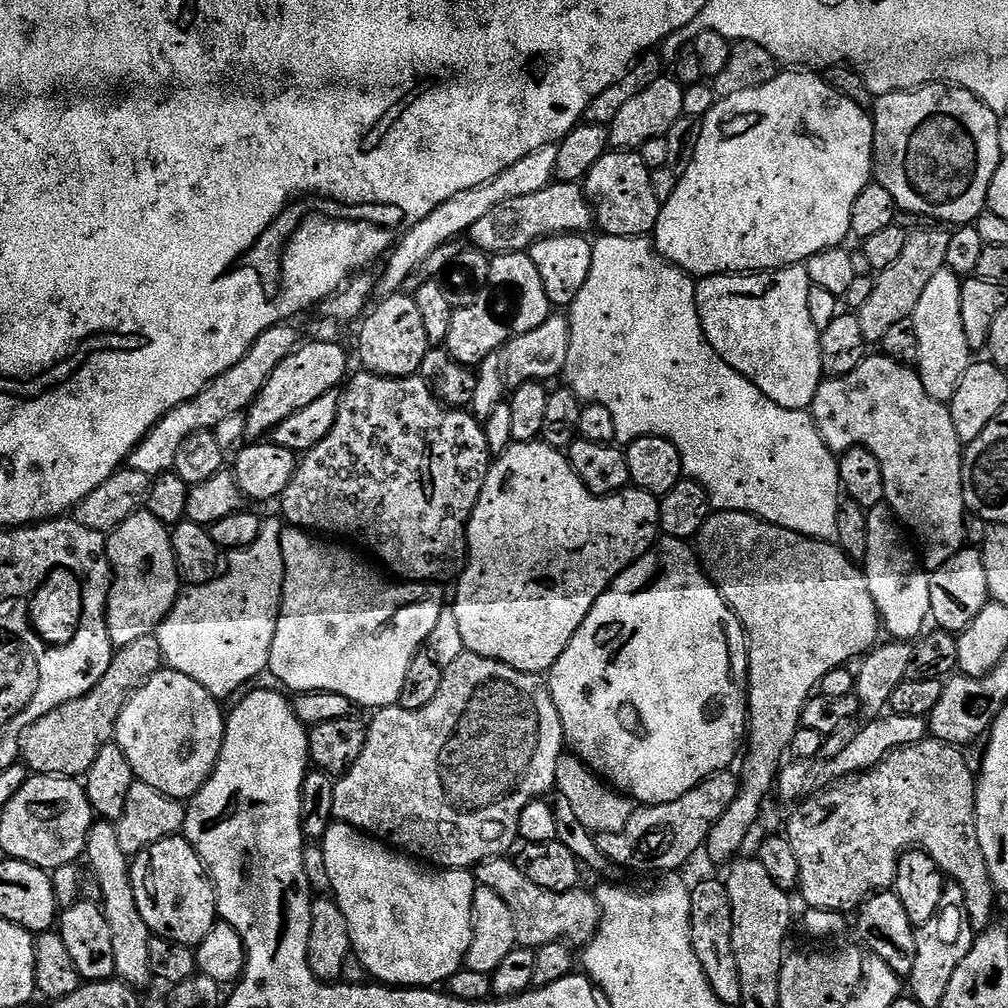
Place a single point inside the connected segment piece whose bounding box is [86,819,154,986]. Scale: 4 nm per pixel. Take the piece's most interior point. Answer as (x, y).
(110, 863)

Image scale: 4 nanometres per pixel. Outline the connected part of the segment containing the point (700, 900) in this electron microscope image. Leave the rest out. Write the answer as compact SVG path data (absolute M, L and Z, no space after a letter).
M704 880L692 888L692 945L702 970L712 983L714 994L725 1006L739 1005L742 998L742 978L738 978L738 962L734 962L732 941L732 899L727 883L720 880Z

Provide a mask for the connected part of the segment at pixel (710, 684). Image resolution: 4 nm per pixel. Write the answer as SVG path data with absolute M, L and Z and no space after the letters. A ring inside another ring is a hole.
M660 538L649 547L644 555L638 557L636 561L626 571L611 584L603 594L598 598L598 602L594 602L594 606L590 610L590 614L586 614L586 622L582 622L582 626L578 626L578 634L574 634L574 638L570 638L570 646L566 646L566 650L562 650L562 658L558 658L558 662L552 667L551 672L547 673L546 683L550 694L554 698L554 706L558 706L558 714L562 722L562 730L567 747L571 749L575 755L579 756L597 776L603 778L617 792L631 798L637 805L647 806L650 804L669 804L678 798L682 798L682 794L686 794L690 790L694 790L703 782L707 776L713 776L716 772L723 772L731 769L732 759L741 751L742 745L746 740L748 730L748 641L744 635L744 627L740 624L740 620L734 613L732 607L722 598L722 594L712 583L712 579L708 573L704 571L697 553L688 549L689 545L683 540L674 540L671 538Z

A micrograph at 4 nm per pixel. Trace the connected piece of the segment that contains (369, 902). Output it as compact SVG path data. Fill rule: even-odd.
M333 822L328 825L326 834L322 841L324 847L324 872L328 875L328 880L332 883L331 895L336 901L336 905L346 914L346 926L350 930L352 939L352 950L355 959L360 959L360 964L369 972L373 981L379 982L384 986L399 986L402 988L427 988L443 985L455 972L459 972L462 965L468 959L470 942L472 941L472 903L474 894L478 887L471 871L463 868L438 868L429 866L419 859L407 854L401 854L393 850L387 843L381 842L366 832L361 832L358 828L352 828L349 824Z

